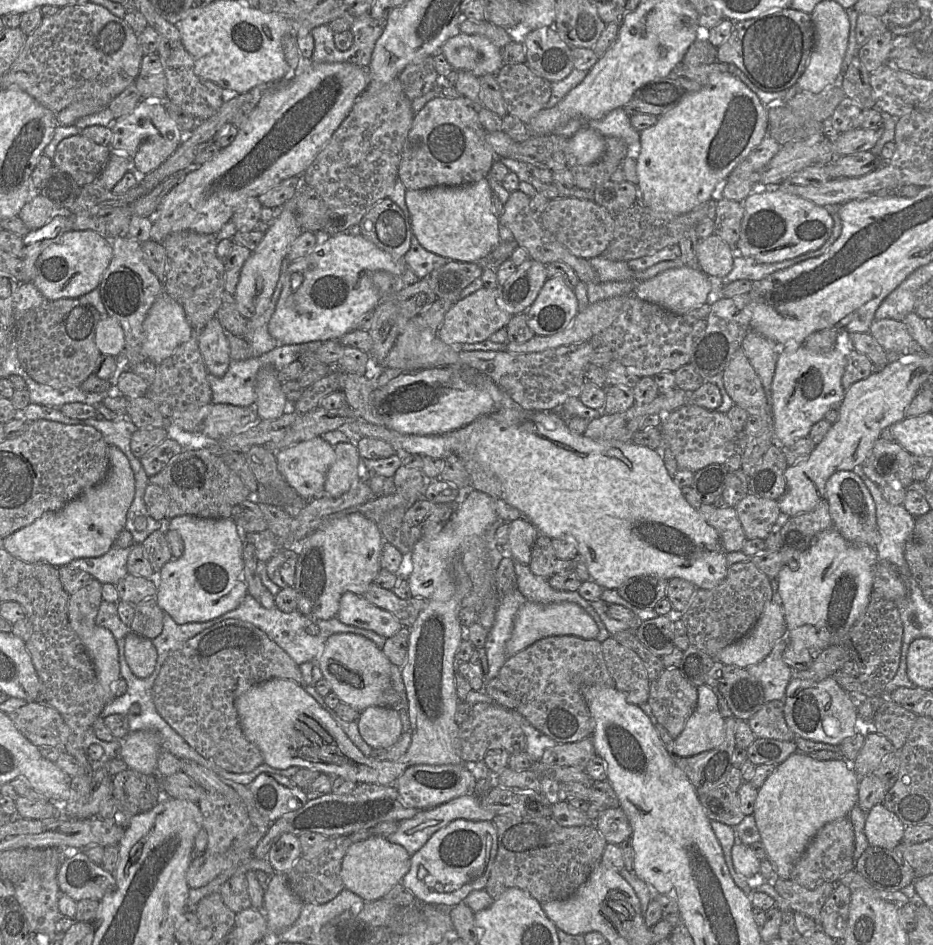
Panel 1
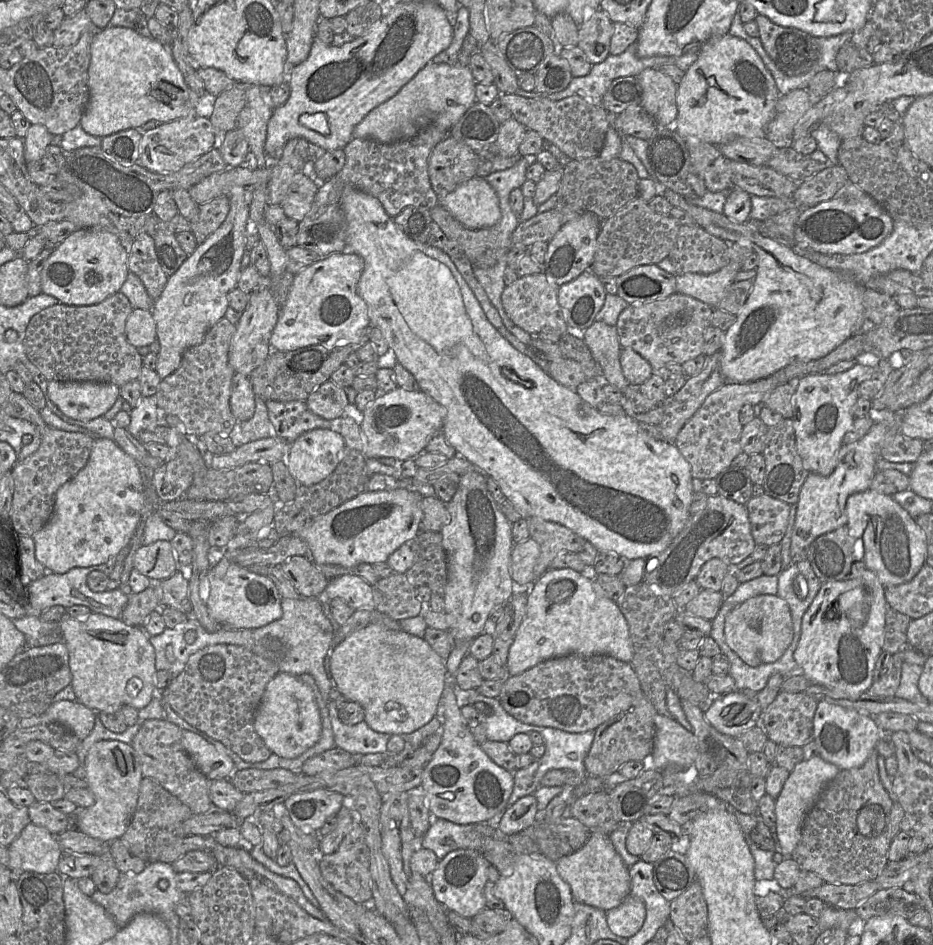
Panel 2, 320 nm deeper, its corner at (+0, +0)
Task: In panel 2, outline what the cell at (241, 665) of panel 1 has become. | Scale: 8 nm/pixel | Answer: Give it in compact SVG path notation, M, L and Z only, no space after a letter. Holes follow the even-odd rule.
M234 644L207 646L192 654L182 672L162 691L162 705L168 704L185 722L204 732L235 753L245 762L263 762L271 751L256 733L254 718L269 681L279 672L278 665Z

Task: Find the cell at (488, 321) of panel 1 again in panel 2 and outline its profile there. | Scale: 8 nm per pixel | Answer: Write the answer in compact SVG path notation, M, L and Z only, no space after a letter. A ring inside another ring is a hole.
M543 272L518 277L503 290L501 303L509 319L529 334L539 333L544 328L551 328L564 335L567 333L567 324L558 303L559 287L550 281Z

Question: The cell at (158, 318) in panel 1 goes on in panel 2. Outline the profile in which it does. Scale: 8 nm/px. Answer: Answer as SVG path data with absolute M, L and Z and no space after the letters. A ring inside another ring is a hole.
M236 186L230 191L230 210L222 225L198 244L167 283L151 308L160 343L155 371L161 379L175 372L185 351L201 344L209 329L225 316L228 293L237 287L246 250L247 224L253 186Z

